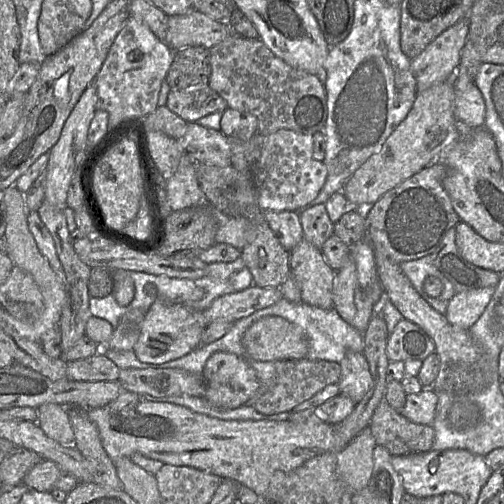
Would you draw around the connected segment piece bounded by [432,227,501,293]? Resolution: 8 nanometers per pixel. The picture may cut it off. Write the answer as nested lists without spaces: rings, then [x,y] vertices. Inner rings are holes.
[[[451,228],[432,253],[436,268],[452,283],[455,292],[496,287],[501,274],[480,268],[467,261],[456,245],[456,229]]]

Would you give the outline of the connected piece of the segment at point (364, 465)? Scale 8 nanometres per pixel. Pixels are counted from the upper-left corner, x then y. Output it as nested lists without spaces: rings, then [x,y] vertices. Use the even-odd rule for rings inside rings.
[[[369,428],[337,452],[337,472],[353,493],[363,490],[371,478],[377,443]]]

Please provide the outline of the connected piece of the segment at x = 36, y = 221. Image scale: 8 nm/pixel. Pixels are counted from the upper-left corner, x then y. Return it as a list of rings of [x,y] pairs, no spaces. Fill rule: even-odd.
[[[30,211],[27,216],[28,228],[32,233],[42,255],[48,260],[50,266],[57,274],[60,281],[66,286],[66,276],[59,259],[54,239],[43,223],[38,213]]]

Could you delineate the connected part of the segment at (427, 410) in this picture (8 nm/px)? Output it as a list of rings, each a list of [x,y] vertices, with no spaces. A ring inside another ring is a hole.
[[[424,388],[418,394],[407,394],[401,415],[416,424],[431,425],[435,418],[438,393]]]

